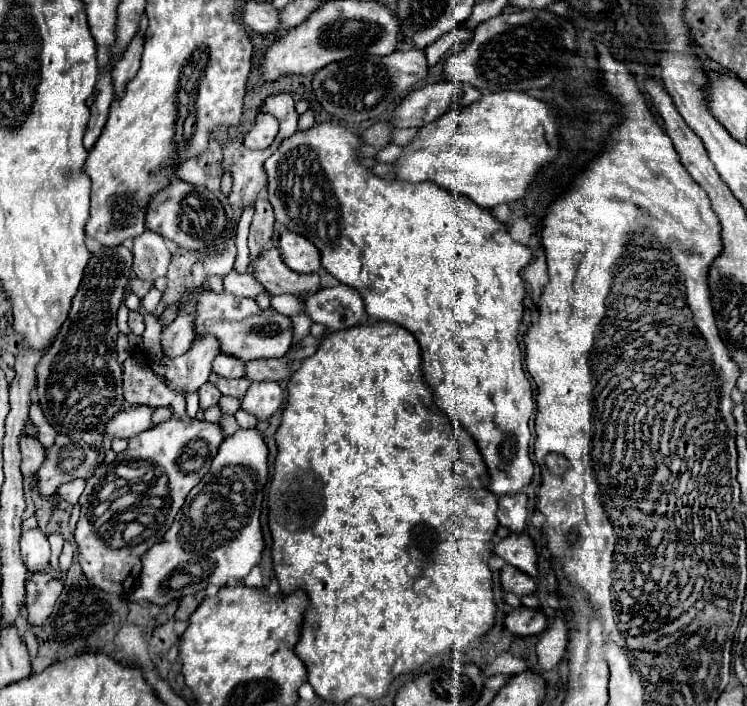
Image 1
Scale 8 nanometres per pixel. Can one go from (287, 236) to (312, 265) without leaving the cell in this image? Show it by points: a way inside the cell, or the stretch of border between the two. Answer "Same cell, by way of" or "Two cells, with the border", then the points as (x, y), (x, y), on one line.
Same cell, by way of (287, 248), (308, 249)

